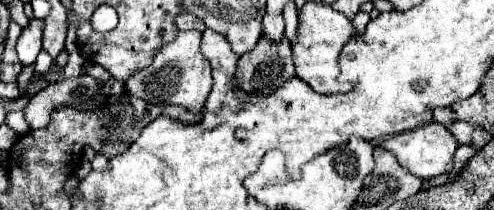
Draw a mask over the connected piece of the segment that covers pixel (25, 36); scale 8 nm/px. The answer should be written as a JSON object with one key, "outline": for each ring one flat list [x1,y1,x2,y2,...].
{"outline":[[36,18,30,20,30,24,22,30,16,44,16,52,22,66,32,64,38,52,42,50,42,32,44,32,44,20,36,20]]}

